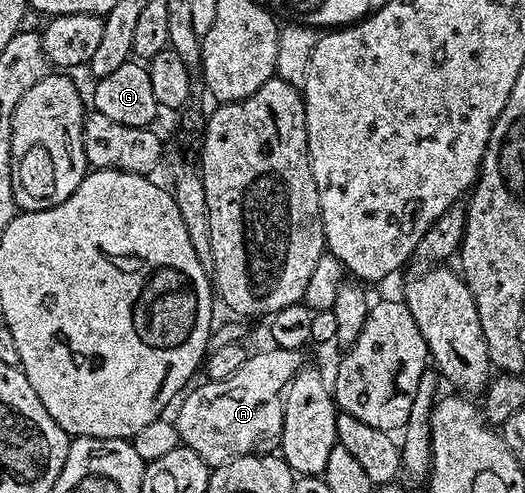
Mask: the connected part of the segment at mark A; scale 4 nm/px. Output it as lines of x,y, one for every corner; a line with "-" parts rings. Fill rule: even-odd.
267,347
264,353
252,352
229,379
204,380
203,385
192,388
178,402
179,415
173,421
180,442
213,469
235,457
274,452
282,442
284,425
282,412
277,411
277,398
299,372
299,356
294,349

